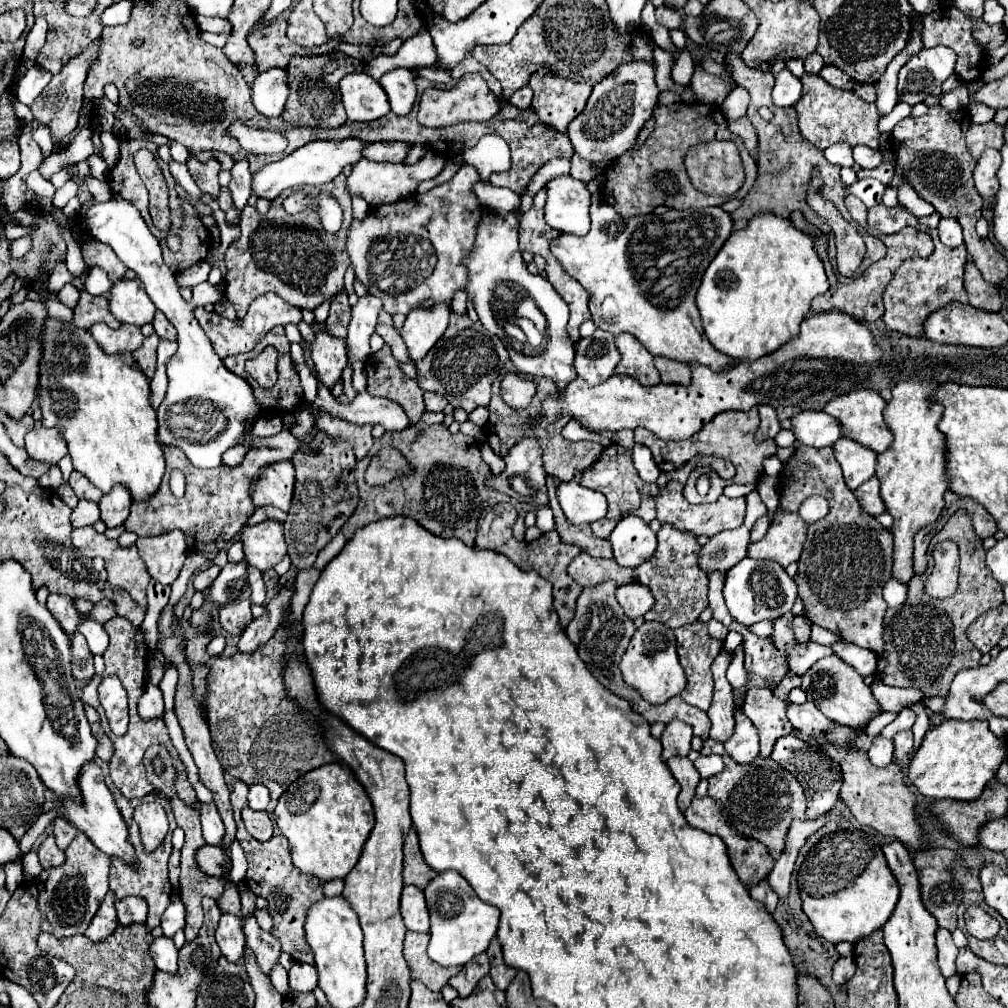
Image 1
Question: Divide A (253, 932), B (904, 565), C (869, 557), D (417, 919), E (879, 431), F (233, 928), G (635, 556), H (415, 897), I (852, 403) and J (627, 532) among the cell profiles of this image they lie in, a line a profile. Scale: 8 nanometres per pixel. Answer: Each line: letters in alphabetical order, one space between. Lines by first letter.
A
B
C
D H
E I
F
G J

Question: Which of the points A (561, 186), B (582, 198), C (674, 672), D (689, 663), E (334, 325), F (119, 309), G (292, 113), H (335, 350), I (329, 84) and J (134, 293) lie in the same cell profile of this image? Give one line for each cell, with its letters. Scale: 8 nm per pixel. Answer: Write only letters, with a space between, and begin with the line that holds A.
A B
C
D
E
F J
G I
H

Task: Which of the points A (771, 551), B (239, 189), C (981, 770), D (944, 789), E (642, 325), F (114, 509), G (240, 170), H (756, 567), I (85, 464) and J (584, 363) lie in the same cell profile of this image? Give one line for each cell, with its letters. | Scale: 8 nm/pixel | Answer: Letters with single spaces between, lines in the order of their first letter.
A
B G
C D
E
F
H
I
J

